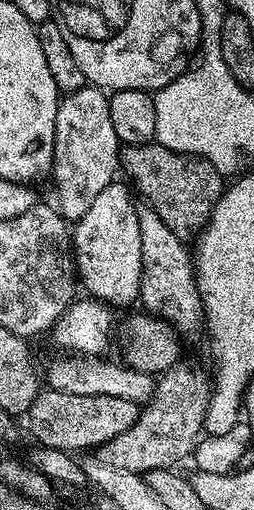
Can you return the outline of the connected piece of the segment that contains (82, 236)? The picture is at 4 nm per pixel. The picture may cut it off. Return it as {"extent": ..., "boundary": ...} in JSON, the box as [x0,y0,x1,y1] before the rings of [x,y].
{"extent":[71,182,142,304],"boundary":[[[114,182],[103,188],[74,225],[71,236],[76,273],[82,289],[84,286],[90,297],[107,304],[135,302],[142,278],[138,207],[131,198],[130,187],[123,184]]]}

